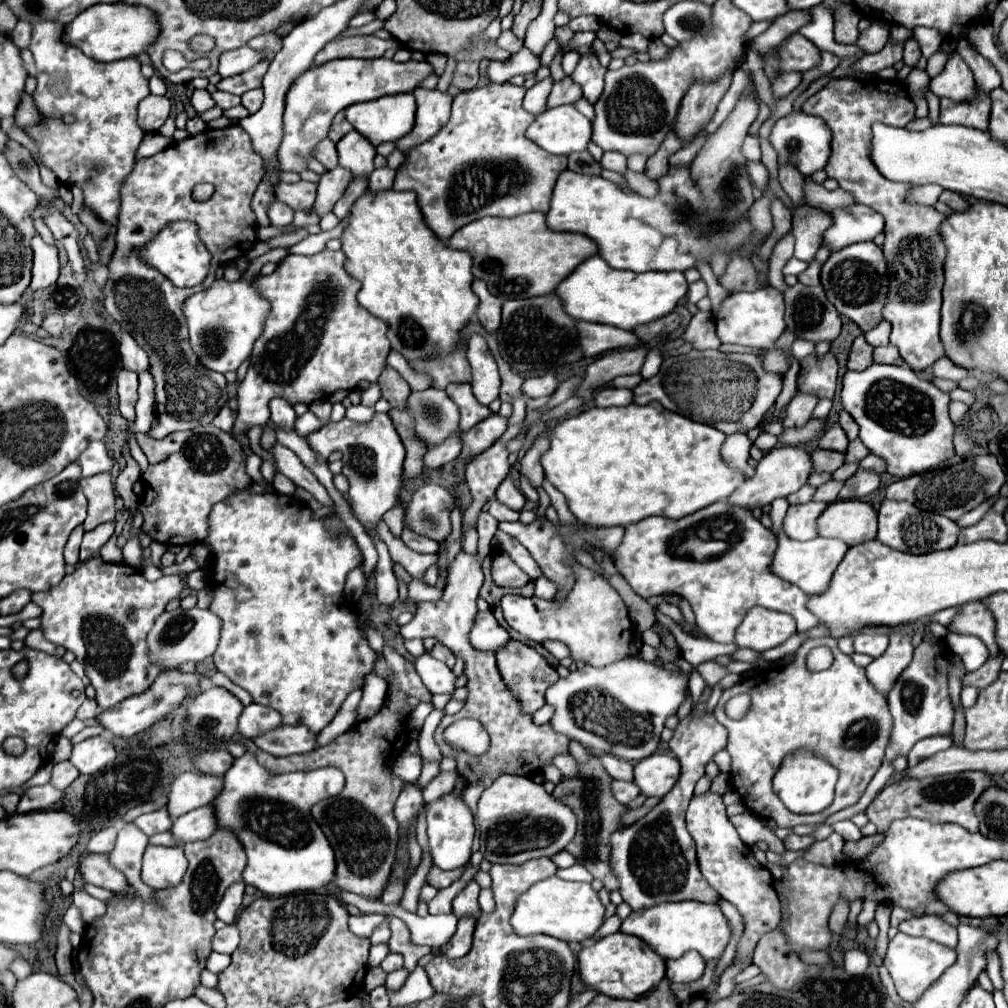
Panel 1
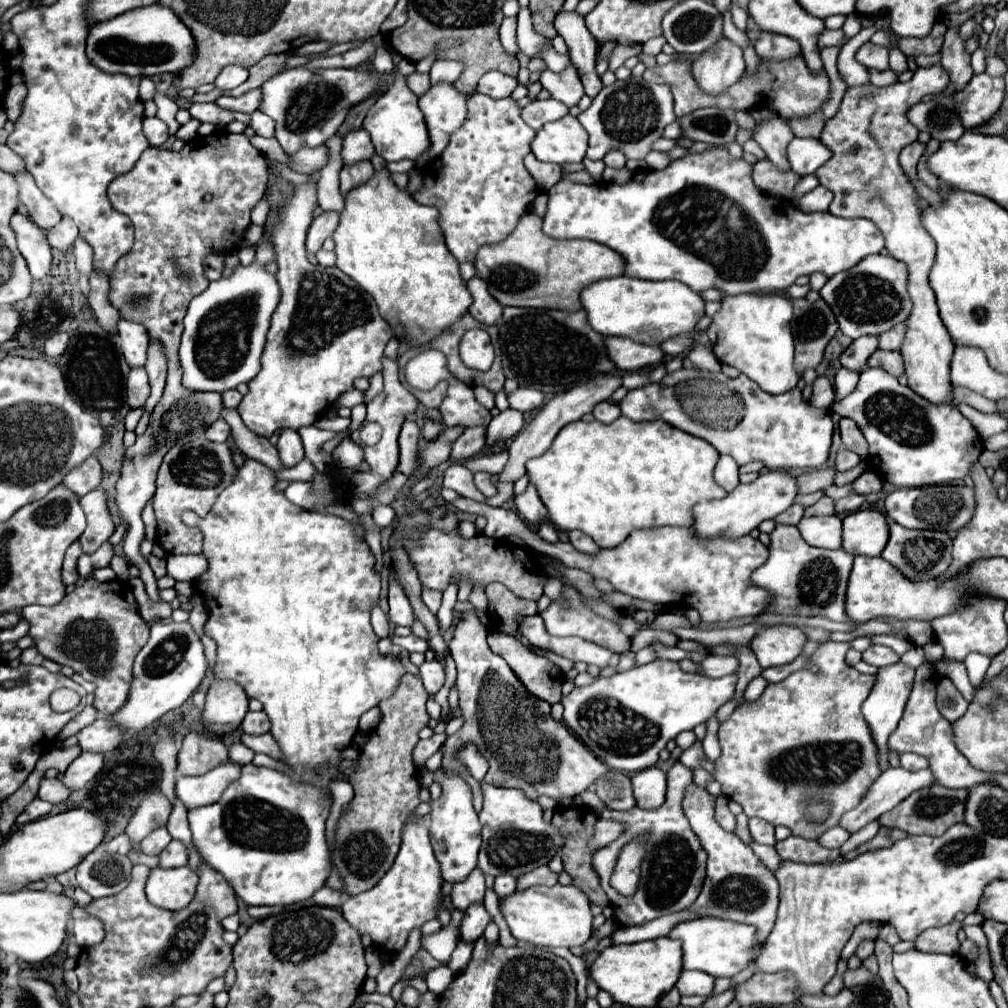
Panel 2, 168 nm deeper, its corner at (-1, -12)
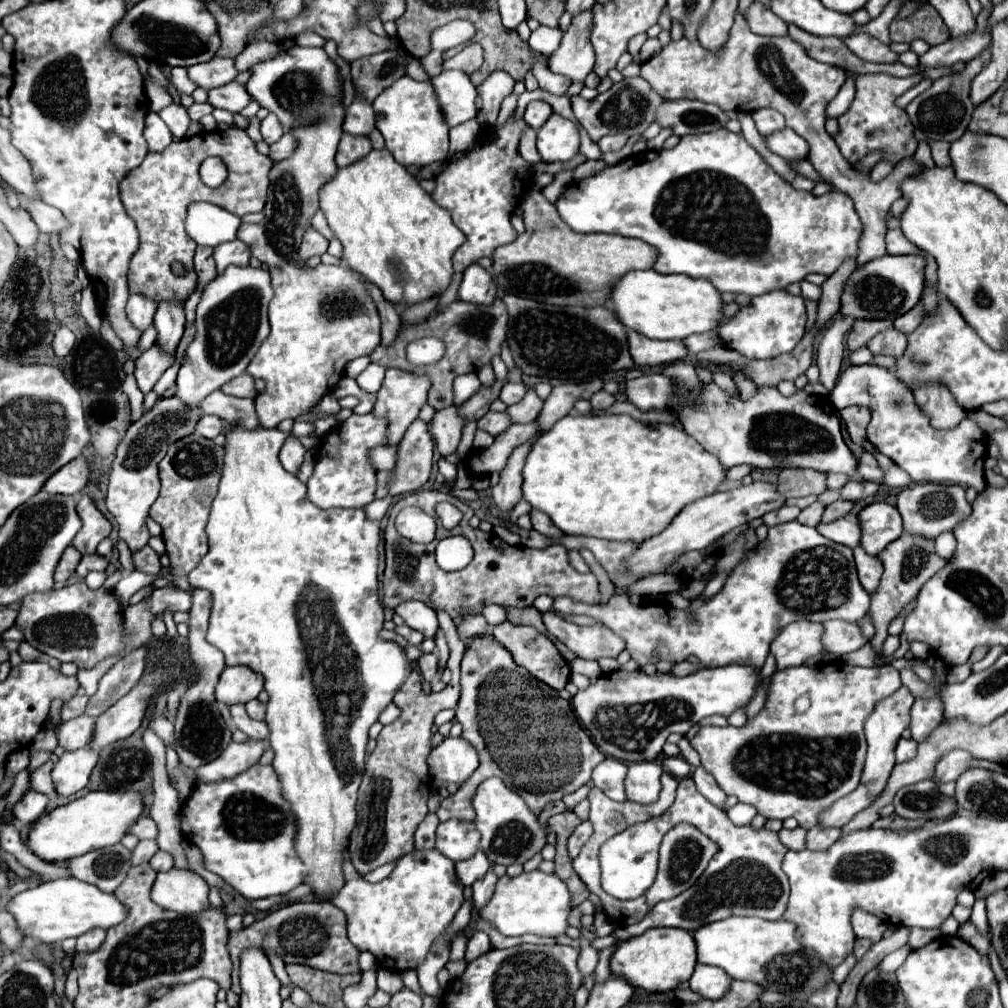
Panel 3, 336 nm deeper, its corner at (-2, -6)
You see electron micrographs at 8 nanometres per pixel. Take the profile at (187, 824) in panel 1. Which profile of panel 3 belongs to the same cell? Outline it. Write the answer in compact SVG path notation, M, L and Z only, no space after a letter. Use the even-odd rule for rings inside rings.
M158 850L158 852L150 858L150 866L152 866L156 872L166 872L166 870L170 870L170 868L174 866L174 858L172 858L168 852Z

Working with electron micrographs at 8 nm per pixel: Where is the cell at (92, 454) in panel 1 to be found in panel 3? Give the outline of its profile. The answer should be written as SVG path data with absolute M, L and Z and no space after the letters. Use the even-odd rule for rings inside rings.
M84 456L74 458L66 466L62 466L58 472L54 472L42 486L42 492L48 494L76 494L86 486L88 480L88 462Z

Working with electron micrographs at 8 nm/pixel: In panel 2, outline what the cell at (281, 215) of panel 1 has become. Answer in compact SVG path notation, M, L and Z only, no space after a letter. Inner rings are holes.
M267 164L267 174L269 178L275 178L273 182L267 184L265 190L265 198L269 202L269 214L267 220L263 224L265 234L263 238L257 242L255 246L255 260L249 266L237 266L233 270L233 274L229 278L221 278L217 282L211 282L209 288L195 296L189 304L187 316L185 316L185 332L181 336L181 348L179 348L179 358L181 358L181 366L183 366L183 386L191 388L191 390L203 390L203 392L225 392L229 388L235 388L241 382L249 382L261 368L261 352L265 346L265 336L271 324L271 316L279 304L279 286L273 274L267 272L267 264L271 264L275 260L275 252L273 252L273 244L269 240L269 228L273 224L277 224L277 220L281 218L283 206L287 204L287 200L293 196L293 184L285 178L281 178L279 170L275 170L273 166Z

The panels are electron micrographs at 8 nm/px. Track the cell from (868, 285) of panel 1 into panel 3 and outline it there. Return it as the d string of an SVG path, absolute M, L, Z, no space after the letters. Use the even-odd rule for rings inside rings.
M906 254L906 256L884 256L872 260L852 272L844 286L842 294L842 314L854 318L876 318L876 320L894 320L914 308L924 290L924 256Z

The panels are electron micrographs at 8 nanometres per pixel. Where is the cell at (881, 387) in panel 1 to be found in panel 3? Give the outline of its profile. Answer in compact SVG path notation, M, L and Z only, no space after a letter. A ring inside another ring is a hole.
M874 364L848 366L830 392L830 400L836 410L846 406L868 406L872 412L868 440L894 464L906 470L914 482L958 484L976 488L978 494L986 490L984 458L988 456L988 446L978 424L966 418L952 430L934 430L930 420L918 410L912 392L888 368Z

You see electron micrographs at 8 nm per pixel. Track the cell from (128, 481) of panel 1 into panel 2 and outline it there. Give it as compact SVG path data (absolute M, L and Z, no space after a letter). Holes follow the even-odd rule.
M144 407L137 408L135 410L129 410L126 417L124 418L124 426L126 430L134 431L139 419L143 415Z

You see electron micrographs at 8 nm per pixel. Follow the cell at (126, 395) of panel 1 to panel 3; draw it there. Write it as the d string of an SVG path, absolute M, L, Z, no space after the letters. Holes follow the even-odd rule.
M154 344L152 348L148 348L138 360L136 360L136 380L138 380L138 388L148 394L154 384L160 380L160 376L174 364L176 354L162 354L158 350L158 344Z

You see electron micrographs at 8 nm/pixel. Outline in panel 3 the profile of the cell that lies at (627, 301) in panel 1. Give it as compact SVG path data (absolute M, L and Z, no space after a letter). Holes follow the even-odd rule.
M656 270L628 272L614 282L612 308L620 322L654 340L684 340L690 334L714 330L724 318L722 294L706 278L690 278L678 274L660 274Z

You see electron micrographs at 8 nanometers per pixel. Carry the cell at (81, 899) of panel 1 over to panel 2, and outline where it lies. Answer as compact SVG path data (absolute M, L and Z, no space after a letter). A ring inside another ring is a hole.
M64 888L64 894L75 901L73 906L73 936L75 936L75 942L83 948L87 946L93 946L93 944L99 944L105 936L105 930L103 930L103 924L101 920L97 920L95 916L89 916L89 912L85 912L83 906L77 904L77 900L74 897L74 888Z

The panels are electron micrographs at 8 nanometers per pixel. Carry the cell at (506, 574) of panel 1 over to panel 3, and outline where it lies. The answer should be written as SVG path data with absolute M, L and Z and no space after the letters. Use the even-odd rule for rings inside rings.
M418 490L414 494L408 494L400 498L392 508L388 516L388 524L384 528L384 552L386 552L386 570L384 570L384 596L382 602L386 608L394 610L398 604L406 600L420 600L434 610L444 610L452 616L454 624L460 624L464 614L482 614L482 608L488 604L500 604L500 606L514 606L514 608L526 608L532 606L534 598L540 594L548 594L552 598L558 596L570 596L576 602L586 604L598 604L600 602L600 590L598 580L592 572L580 574L576 572L568 562L568 550L562 544L552 544L544 550L534 550L526 546L510 546L502 538L498 538L494 532L482 532L474 530L468 524L468 518L472 518L472 508L458 500L456 496L440 490ZM430 496L434 496L434 502L450 502L458 506L458 510L464 512L462 522L446 530L440 520L436 518L436 538L430 544L414 544L394 530L394 518L396 514L406 506L418 506L426 514L432 514L436 504L430 504ZM464 534L472 548L474 548L474 560L458 570L458 572L444 572L436 560L434 560L434 548L436 544L446 536Z

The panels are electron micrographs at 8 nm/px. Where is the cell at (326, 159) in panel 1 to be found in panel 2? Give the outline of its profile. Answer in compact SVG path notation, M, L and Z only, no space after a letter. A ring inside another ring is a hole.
M317 146L317 148L301 148L297 154L291 156L291 170L303 172L303 174L315 174L321 168L325 168L329 162L329 148Z

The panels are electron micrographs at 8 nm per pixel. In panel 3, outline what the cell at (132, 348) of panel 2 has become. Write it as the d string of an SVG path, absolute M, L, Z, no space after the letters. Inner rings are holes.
M132 292L130 300L128 300L128 306L126 306L126 314L136 328L146 330L152 324L156 308L158 308L158 304L152 298L146 298L144 294Z

